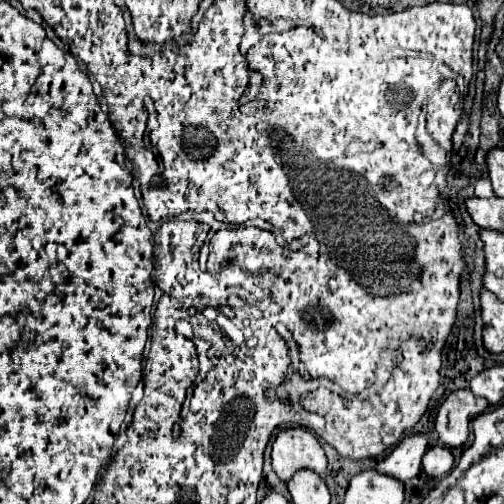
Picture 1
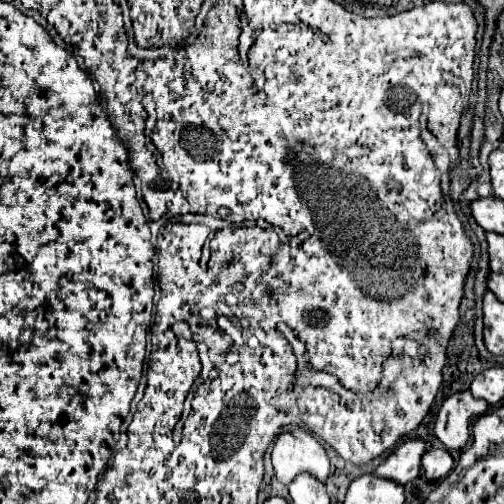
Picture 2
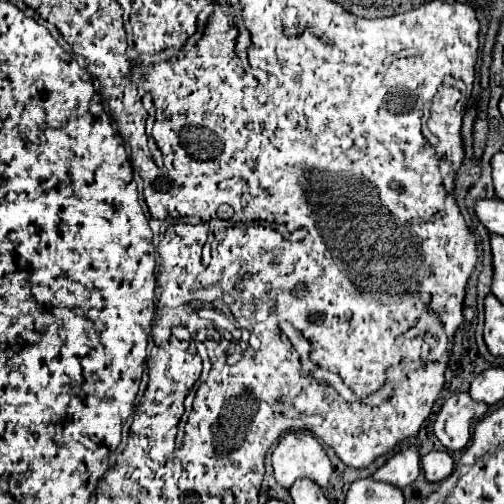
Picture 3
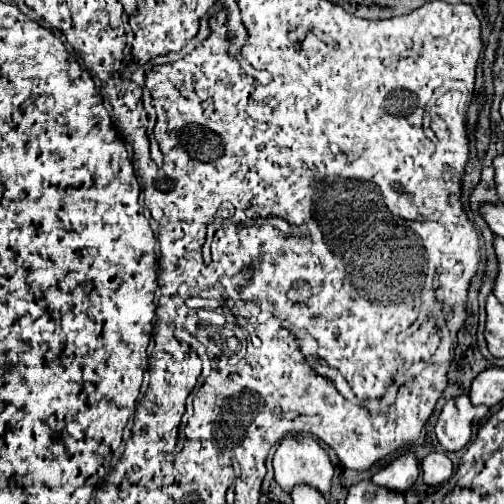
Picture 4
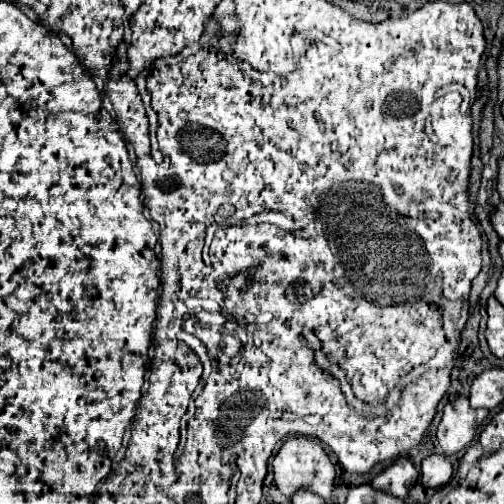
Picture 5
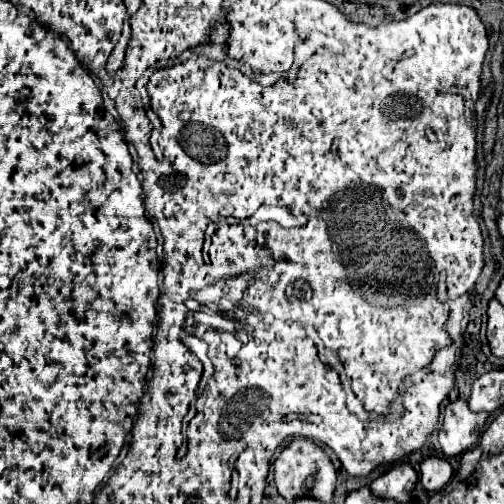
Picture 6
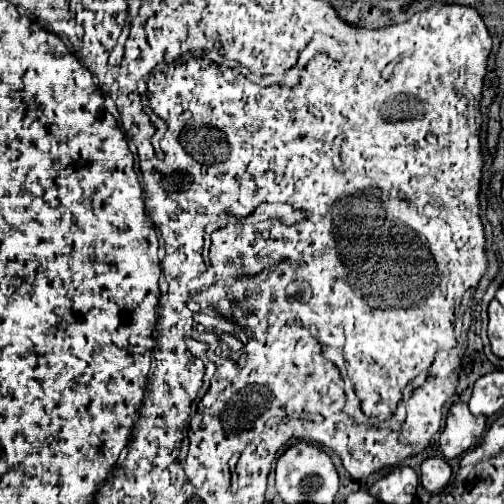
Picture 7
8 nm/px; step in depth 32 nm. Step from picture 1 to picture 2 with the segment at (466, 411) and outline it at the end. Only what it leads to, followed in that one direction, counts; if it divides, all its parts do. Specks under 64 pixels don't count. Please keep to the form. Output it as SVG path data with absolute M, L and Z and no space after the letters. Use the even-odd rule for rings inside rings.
M456 392L442 404L436 422L434 434L448 450L462 450L470 438L470 424L486 412L488 404L484 400L472 398L472 394Z

